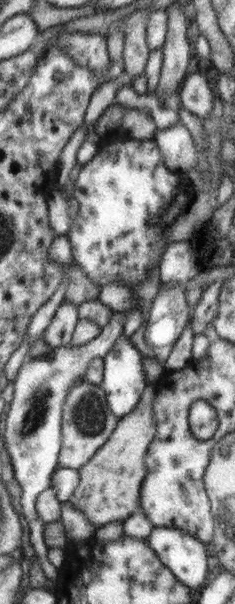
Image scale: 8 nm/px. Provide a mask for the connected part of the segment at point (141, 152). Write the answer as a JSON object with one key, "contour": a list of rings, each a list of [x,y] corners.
{"contour":[[[152,139],[116,140],[116,142],[111,143],[111,145],[101,147],[101,149],[95,153],[93,159],[89,159],[87,163],[81,165],[77,177],[74,180],[74,186],[71,190],[71,195],[73,195],[78,203],[78,212],[72,219],[72,223],[65,233],[65,237],[69,242],[73,263],[75,263],[81,269],[81,272],[99,288],[111,285],[112,283],[117,283],[117,285],[127,287],[128,290],[130,290],[131,286],[145,281],[145,279],[149,277],[148,271],[152,267],[157,267],[157,264],[160,263],[159,255],[162,255],[161,251],[163,251],[163,247],[167,246],[166,243],[163,242],[163,234],[169,229],[169,227],[171,227],[171,225],[173,225],[173,223],[175,223],[177,215],[183,213],[186,209],[186,204],[192,194],[192,192],[187,192],[187,190],[187,187],[185,187],[185,181],[183,181],[179,175],[175,175],[175,171],[172,172],[165,167],[163,160],[161,160],[161,154],[159,154],[157,146],[155,146],[155,142]]]}

